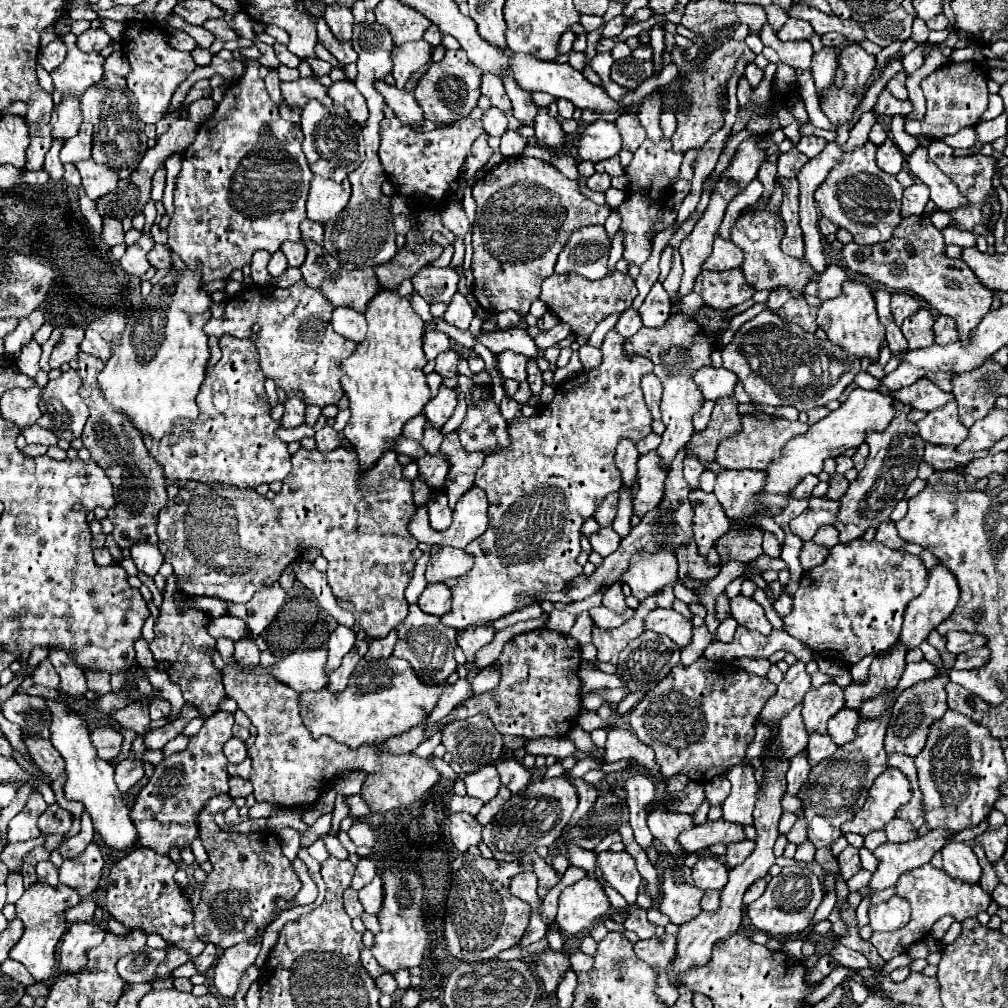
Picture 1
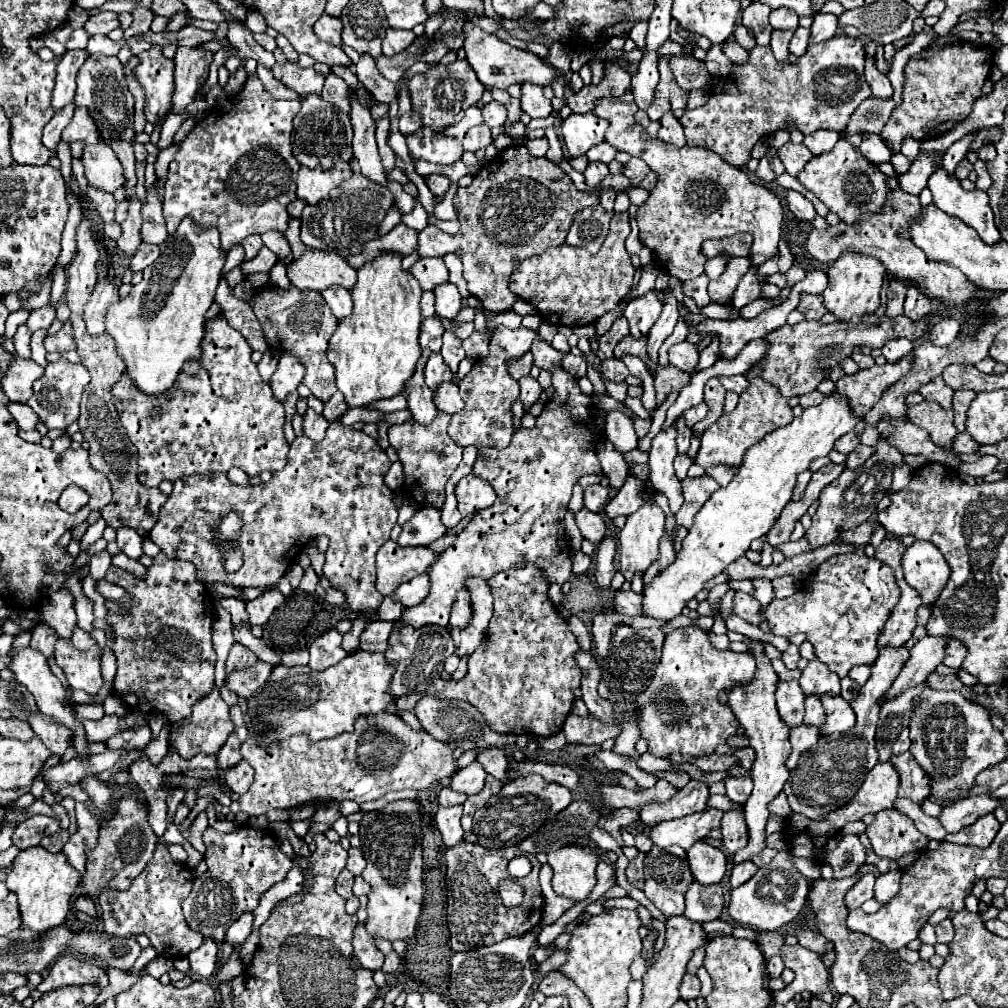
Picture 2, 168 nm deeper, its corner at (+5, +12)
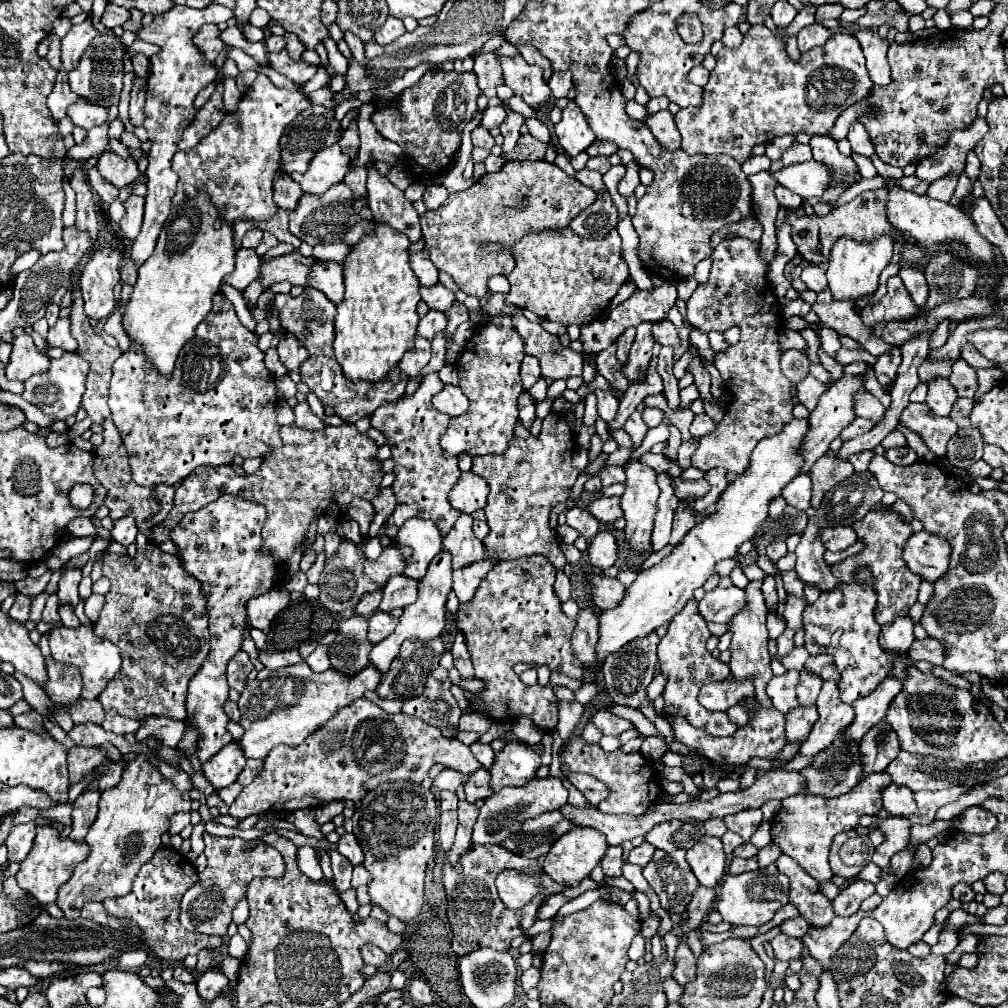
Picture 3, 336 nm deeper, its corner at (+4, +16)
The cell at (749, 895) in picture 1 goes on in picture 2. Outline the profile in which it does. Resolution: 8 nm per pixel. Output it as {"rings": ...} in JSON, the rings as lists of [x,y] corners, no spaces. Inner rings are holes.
{"rings":[[[750,860],[746,862],[740,862],[740,864],[734,864],[732,868],[732,874],[730,874],[730,884],[736,888],[736,886],[742,886],[744,882],[748,882],[754,874],[756,874],[758,866],[754,866]]]}

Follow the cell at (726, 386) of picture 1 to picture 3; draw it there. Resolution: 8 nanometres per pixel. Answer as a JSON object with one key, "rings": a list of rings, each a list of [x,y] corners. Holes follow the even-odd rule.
{"rings":[[[663,320],[663,322],[653,326],[653,338],[657,342],[661,342],[663,346],[671,346],[675,350],[681,348],[681,338],[677,336],[677,328],[669,320]]]}

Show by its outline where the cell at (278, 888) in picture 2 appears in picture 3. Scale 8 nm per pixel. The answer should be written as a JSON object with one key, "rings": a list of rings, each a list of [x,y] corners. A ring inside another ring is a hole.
{"rings":[[[209,968],[207,972],[203,972],[197,980],[197,992],[203,1000],[213,1000],[221,988],[225,988],[225,984],[229,984],[229,978],[221,972],[221,968]]]}

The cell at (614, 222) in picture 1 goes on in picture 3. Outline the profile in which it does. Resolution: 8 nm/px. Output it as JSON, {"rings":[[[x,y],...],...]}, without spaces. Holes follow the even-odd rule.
{"rings":[[[583,168],[581,172],[577,172],[577,180],[581,180],[583,184],[587,184],[589,188],[593,188],[595,192],[607,192],[605,184],[603,184],[603,178],[599,172],[591,172],[587,168]]]}

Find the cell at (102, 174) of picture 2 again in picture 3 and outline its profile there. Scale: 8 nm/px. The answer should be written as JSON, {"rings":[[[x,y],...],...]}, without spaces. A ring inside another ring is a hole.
{"rings":[[[113,150],[103,152],[97,160],[97,170],[99,174],[113,186],[123,188],[127,184],[131,184],[137,176],[139,176],[139,168],[137,162],[133,158],[125,160],[119,154],[115,154]]]}

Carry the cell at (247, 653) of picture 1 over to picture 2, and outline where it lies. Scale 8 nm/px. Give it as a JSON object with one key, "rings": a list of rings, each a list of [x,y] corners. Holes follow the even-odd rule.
{"rings":[[[234,644],[232,650],[230,650],[230,656],[226,660],[226,672],[234,672],[234,670],[244,670],[244,668],[250,668],[252,664],[256,664],[258,658],[252,650],[248,650],[246,646],[242,644]]]}

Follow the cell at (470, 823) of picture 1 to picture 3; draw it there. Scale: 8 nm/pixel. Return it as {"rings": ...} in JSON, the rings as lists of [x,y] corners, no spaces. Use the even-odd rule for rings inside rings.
{"rings":[[[455,810],[441,812],[441,816],[439,816],[439,846],[445,852],[451,850],[451,846],[455,842],[455,832],[457,832],[457,812]]]}

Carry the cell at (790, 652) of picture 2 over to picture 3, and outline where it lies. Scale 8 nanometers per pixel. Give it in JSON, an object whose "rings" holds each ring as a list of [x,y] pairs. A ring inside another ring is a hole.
{"rings":[[[787,630],[787,632],[783,632],[779,638],[777,638],[777,646],[779,646],[779,658],[783,658],[783,656],[787,656],[793,648],[795,648],[795,644],[793,644],[793,636],[795,636],[795,632],[793,630]]]}

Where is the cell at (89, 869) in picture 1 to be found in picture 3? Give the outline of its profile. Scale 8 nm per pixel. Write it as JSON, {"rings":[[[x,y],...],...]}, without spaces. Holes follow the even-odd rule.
{"rings":[[[87,788],[75,800],[75,804],[73,804],[73,830],[69,834],[71,840],[75,840],[75,842],[85,840],[85,836],[89,832],[89,826],[95,822],[95,816],[97,816],[97,810],[99,810],[97,808],[99,796],[101,796],[99,790]]]}

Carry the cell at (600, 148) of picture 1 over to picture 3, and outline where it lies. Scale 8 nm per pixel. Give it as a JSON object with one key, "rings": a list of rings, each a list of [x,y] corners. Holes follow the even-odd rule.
{"rings":[[[569,102],[569,106],[563,110],[561,122],[555,126],[555,136],[561,144],[561,148],[573,158],[579,152],[587,150],[595,142],[595,134],[589,128],[589,122],[585,114],[579,110],[575,102]]]}

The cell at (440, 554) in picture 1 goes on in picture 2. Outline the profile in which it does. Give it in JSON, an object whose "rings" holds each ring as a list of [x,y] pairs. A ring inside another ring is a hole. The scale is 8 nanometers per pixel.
{"rings":[[[388,540],[378,552],[378,576],[376,590],[382,596],[390,596],[402,582],[412,580],[416,574],[424,574],[428,566],[436,560],[430,548],[400,548],[396,542]]]}

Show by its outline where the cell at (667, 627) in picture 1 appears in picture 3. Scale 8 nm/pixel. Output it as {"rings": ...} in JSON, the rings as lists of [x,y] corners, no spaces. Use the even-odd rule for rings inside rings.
{"rings":[[[587,576],[591,582],[591,592],[593,592],[593,602],[601,610],[617,608],[625,596],[625,586],[617,578],[607,578],[607,576]]]}

